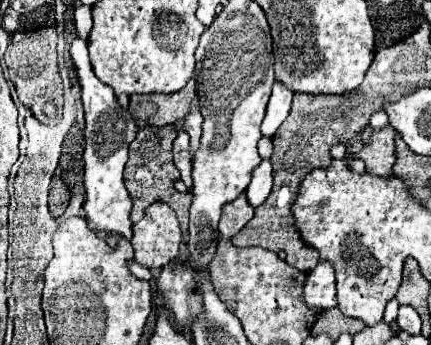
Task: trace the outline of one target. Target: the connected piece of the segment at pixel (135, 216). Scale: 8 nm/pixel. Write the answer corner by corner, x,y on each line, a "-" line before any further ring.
166,125
166,127
144,127
138,131
136,139
130,143
130,159
126,163
124,171
124,183
126,189
132,197
132,213
130,219
136,223
142,219
144,209
154,203
154,201
164,201
170,203
170,207
176,211
182,227
182,237
186,243
186,227
188,227
188,209
190,209
190,193
178,193
172,183
180,179
180,171
176,169
172,161
172,143
178,135
180,127
178,125

